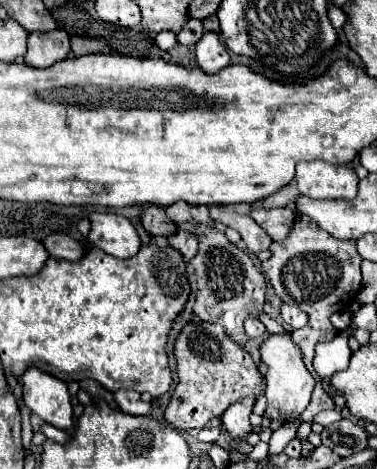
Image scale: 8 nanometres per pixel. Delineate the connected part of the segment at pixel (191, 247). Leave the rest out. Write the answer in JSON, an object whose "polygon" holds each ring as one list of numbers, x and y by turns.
{"polygon":[[177,231,175,235,169,237,169,245,177,249,185,261,191,261,197,253,197,237,187,231]]}

